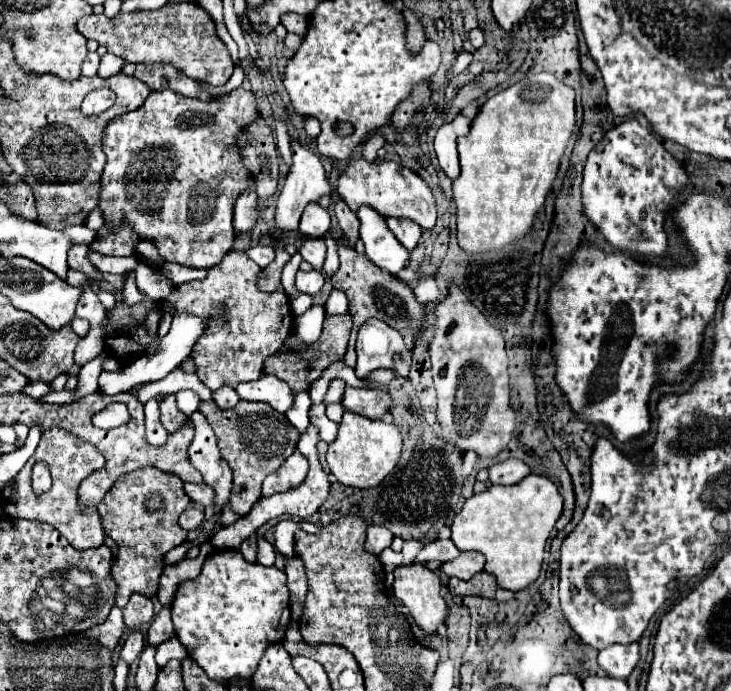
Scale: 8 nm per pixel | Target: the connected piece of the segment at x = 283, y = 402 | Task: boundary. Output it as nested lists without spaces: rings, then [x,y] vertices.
[[[266,374],[260,376],[256,382],[244,382],[242,386],[236,388],[236,392],[240,400],[266,402],[276,412],[286,412],[294,402],[294,394],[288,388],[288,384],[284,384],[276,376],[266,376]]]

